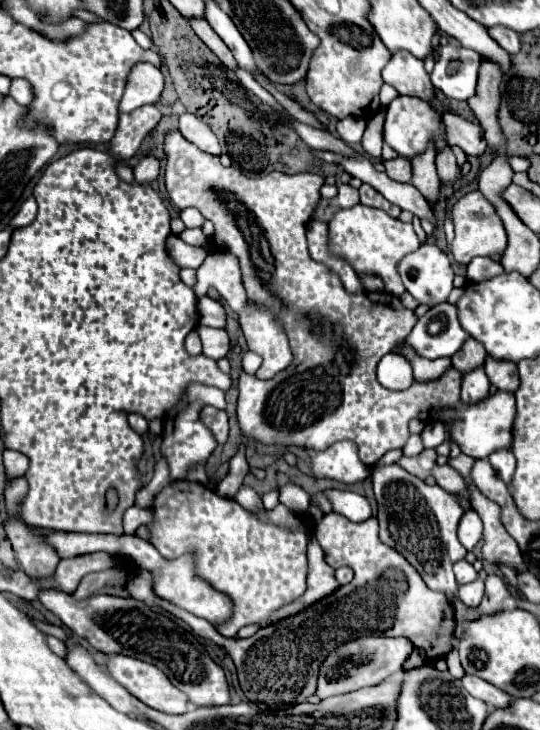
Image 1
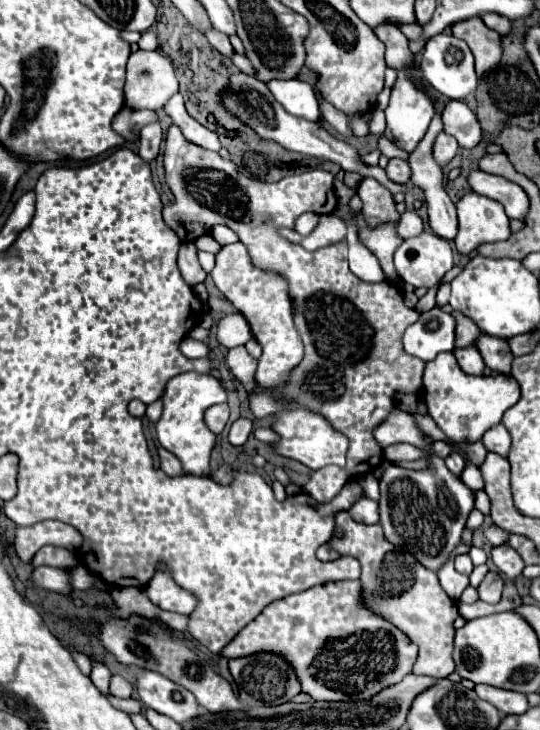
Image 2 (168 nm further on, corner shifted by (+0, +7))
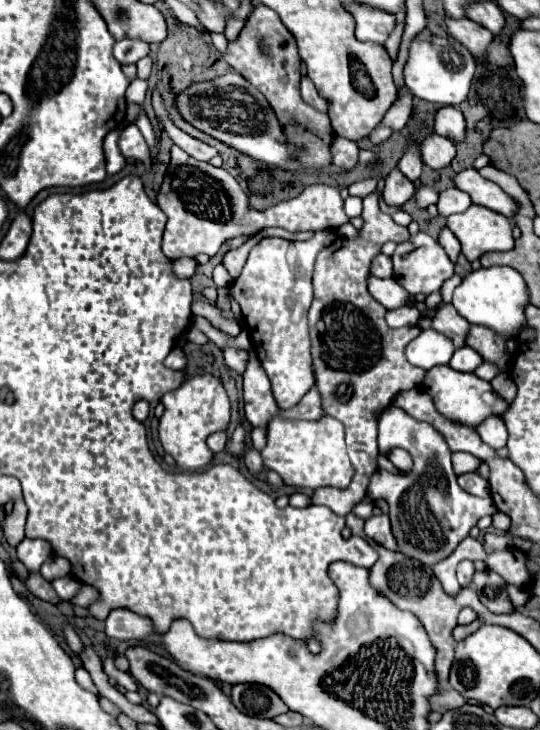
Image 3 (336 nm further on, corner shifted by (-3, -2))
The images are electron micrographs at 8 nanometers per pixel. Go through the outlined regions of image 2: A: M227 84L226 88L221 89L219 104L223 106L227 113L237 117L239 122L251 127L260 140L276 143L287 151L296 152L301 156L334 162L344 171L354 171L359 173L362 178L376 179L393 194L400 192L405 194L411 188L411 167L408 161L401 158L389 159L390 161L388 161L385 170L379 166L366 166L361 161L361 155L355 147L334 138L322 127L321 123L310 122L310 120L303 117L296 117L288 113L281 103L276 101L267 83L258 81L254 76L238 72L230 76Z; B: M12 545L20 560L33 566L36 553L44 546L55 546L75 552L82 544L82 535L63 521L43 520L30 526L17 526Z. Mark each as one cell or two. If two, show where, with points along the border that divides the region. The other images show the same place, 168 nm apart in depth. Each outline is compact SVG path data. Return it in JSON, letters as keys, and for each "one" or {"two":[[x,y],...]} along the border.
{"A":{"two":[[385,169],[385,174],[393,182],[410,184]]},"B":"one"}

